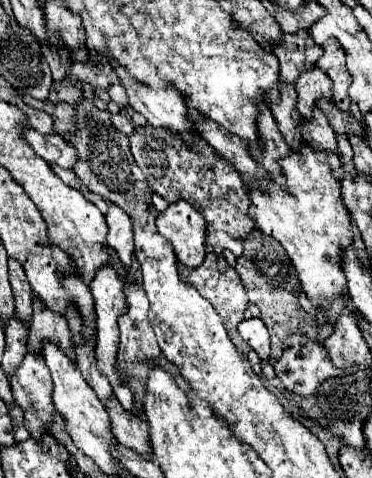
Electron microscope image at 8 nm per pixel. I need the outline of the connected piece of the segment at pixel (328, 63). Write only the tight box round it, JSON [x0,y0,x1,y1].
[317,39,351,91]

